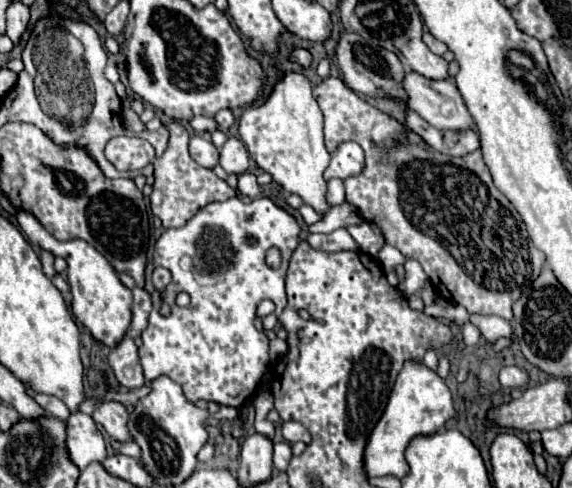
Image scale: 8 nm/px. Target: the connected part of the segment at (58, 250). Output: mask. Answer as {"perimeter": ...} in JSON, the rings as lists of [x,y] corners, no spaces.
{"perimeter":[[[20,210],[18,224],[34,246],[38,244],[42,250],[50,250],[54,256],[62,256],[68,262],[68,284],[72,292],[72,314],[76,322],[86,326],[90,334],[94,336],[94,340],[98,340],[100,344],[108,348],[114,348],[126,336],[126,330],[130,326],[132,292],[118,280],[118,274],[108,264],[108,260],[84,240],[78,240],[78,238],[68,240],[68,242],[56,240],[54,236],[46,232],[46,228],[30,212]]]}

